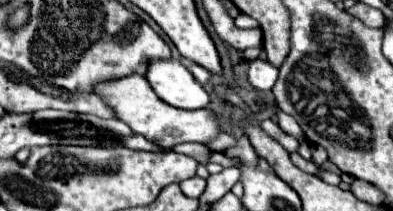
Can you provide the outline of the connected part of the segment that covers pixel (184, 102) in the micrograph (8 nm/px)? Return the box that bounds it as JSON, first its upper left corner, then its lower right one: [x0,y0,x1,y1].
[146,58,210,110]

